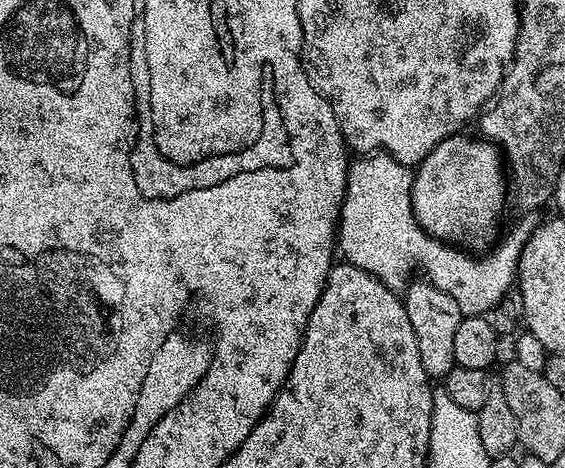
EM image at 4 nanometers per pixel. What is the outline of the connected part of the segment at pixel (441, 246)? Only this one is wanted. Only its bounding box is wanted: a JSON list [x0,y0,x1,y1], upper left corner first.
[338,154,541,316]

